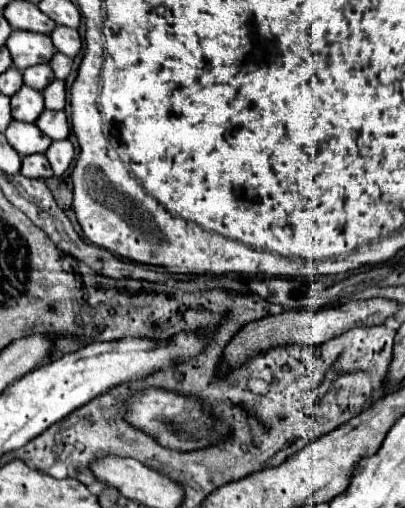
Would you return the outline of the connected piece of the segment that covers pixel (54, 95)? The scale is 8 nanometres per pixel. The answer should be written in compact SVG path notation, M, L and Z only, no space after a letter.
M52 81L52 85L48 85L48 89L44 89L42 95L46 101L46 109L64 111L64 107L66 107L66 85L64 85L64 81Z

